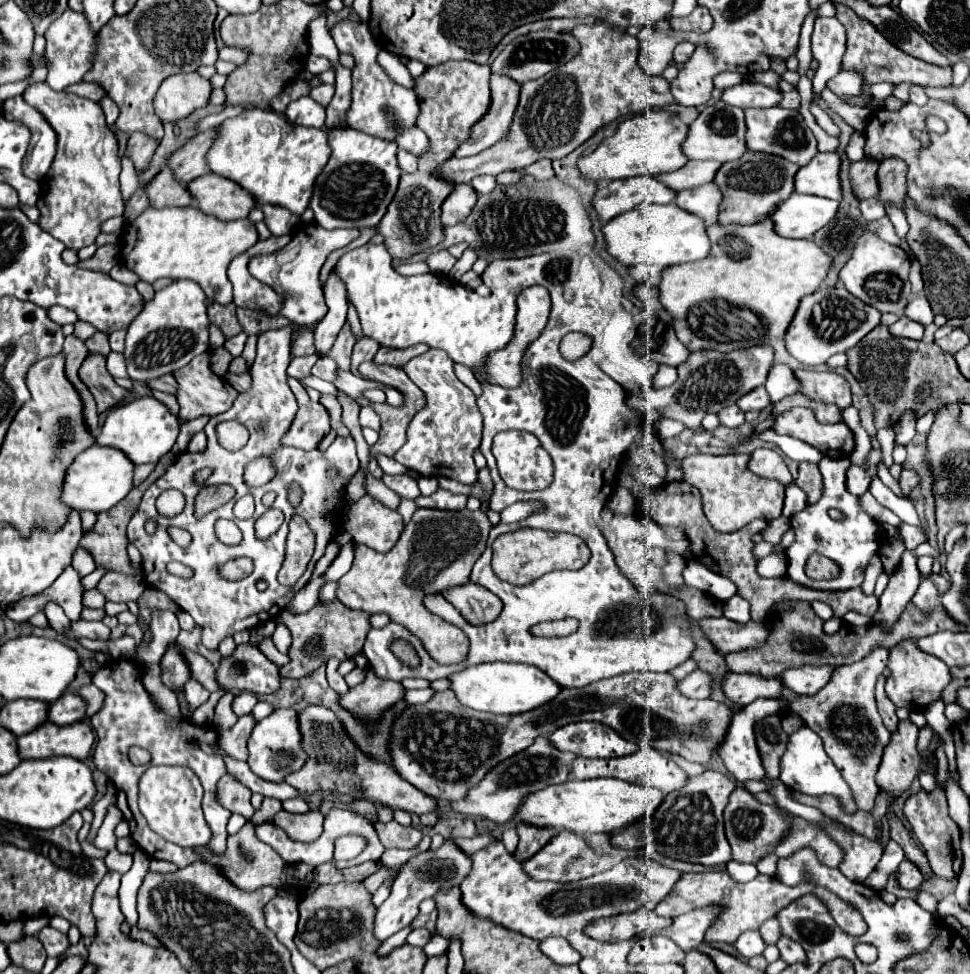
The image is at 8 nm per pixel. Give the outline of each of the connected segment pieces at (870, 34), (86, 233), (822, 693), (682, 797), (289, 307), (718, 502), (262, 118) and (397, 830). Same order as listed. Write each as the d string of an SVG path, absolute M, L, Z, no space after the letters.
M836 3L836 19L846 29L846 53L842 57L842 67L852 69L852 71L860 71L866 77L868 85L882 83L882 81L888 81L894 85L906 83L906 81L924 81L922 87L948 87L948 85L952 85L952 69L950 67L930 65L930 63L924 63L920 59L906 55L904 51L894 47L882 33L878 33L878 29L874 29L874 25L870 21L856 17L856 13L850 7Z
M34 83L24 91L24 99L36 107L58 133L58 153L46 173L46 191L36 201L40 211L38 225L42 231L60 239L66 249L92 245L100 235L100 225L124 213L120 193L120 155L118 139L106 125L104 111L98 103L74 93L54 91L46 83Z
M874 649L862 661L836 669L830 683L824 689L820 689L816 695L806 697L806 695L794 695L792 691L782 693L784 697L792 699L790 711L800 715L804 725L808 725L814 733L820 735L828 757L834 761L844 781L850 785L854 801L862 811L870 811L874 807L878 795L878 785L874 781L874 775L880 765L882 749L890 741L890 733L884 727L882 717L878 715L874 699L874 685L880 673L884 671L886 663L888 663L888 651Z
M706 771L698 777L690 777L684 789L666 795L666 801L652 819L640 819L632 823L622 833L616 833L612 837L612 843L624 849L644 849L652 845L658 853L672 859L702 863L708 867L726 865L732 857L730 845L724 835L722 809L726 807L728 797L736 787L738 785L736 781L732 781L732 777L716 771Z
M310 223L306 227L300 227L292 241L270 255L258 255L252 257L248 263L248 271L262 283L270 285L280 297L282 307L280 315L290 319L296 325L312 325L324 319L328 313L328 307L324 303L322 285L320 285L320 269L326 261L326 257L340 247L346 247L350 241L354 241L360 235L358 229L322 229L318 223Z
M694 453L678 459L684 481L700 489L704 501L704 513L714 529L734 533L754 519L772 521L782 515L784 487L774 479L762 479L748 469L750 455L704 455Z
M248 109L218 127L218 139L206 155L210 171L242 185L264 205L280 205L294 215L302 215L310 203L314 181L330 159L328 131L292 125L272 109Z
M392 820L386 824L377 822L375 830L379 839L386 849L401 847L401 849L411 849L419 844L422 839L421 830L413 826L402 826Z

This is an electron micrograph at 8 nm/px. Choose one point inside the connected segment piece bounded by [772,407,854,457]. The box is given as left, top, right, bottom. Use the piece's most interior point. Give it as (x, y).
(800, 423)

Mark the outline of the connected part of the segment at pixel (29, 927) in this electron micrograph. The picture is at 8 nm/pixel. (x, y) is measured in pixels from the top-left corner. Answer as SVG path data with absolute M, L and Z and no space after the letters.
M34 917L34 919L28 919L26 925L24 925L24 933L28 935L36 935L42 927L48 925L48 919L42 919L42 917Z

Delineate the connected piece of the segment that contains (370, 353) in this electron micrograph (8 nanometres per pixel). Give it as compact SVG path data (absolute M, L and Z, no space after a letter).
M368 337L356 339L354 351L352 351L352 373L354 373L356 377L362 377L362 375L358 373L358 365L360 365L362 361L370 361L370 359L376 355L378 349L380 349L380 345L374 343L374 341L368 339Z

